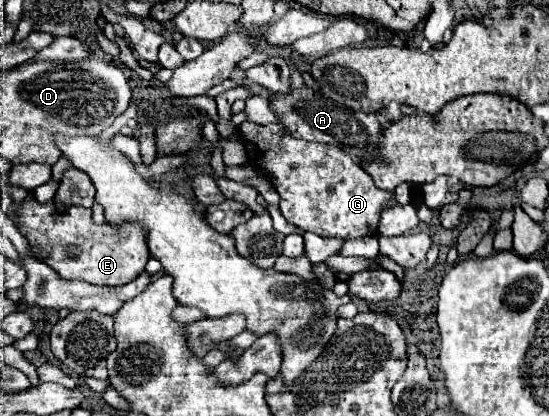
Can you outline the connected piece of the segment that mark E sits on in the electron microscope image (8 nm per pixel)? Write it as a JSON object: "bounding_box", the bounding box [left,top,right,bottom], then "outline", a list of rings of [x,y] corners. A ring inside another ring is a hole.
{"bounding_box":[16,192,150,286],"outline":[[[30,192],[30,198],[26,198],[22,204],[16,204],[16,214],[18,226],[22,234],[28,238],[28,244],[32,246],[32,254],[38,260],[42,254],[42,262],[54,268],[64,280],[84,280],[96,286],[128,284],[144,272],[146,262],[150,258],[144,232],[138,224],[98,226],[92,222],[90,208],[72,206],[68,212],[62,214],[56,210],[54,202],[40,206]],[[68,244],[76,244],[80,248],[80,254],[76,258],[66,252]]]}

